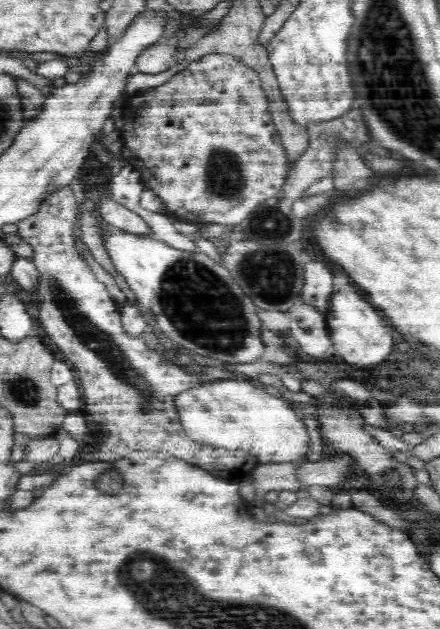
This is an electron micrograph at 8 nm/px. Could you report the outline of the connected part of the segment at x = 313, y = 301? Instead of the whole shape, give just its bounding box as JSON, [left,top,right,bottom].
[300,260,334,314]

